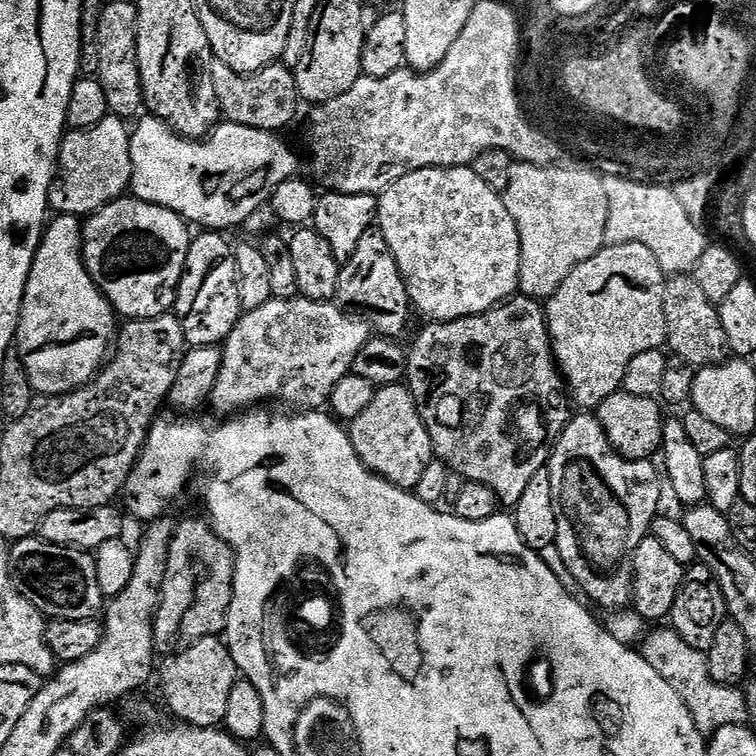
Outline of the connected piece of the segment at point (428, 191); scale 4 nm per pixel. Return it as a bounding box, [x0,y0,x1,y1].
[376,167,522,321]

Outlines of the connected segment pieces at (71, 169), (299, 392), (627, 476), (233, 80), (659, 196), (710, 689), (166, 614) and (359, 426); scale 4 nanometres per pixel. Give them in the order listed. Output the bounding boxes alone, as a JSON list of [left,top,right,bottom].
[[48,114,132,218],[210,295,370,414],[547,414,660,610],[212,62,302,134],[603,175,710,274],[639,626,748,734],[152,519,236,657],[347,383,434,490]]

